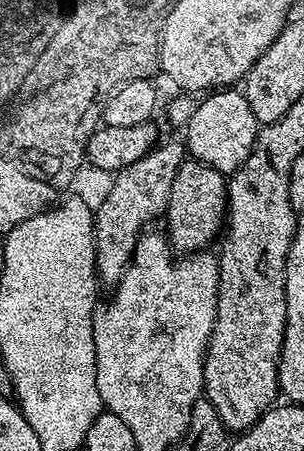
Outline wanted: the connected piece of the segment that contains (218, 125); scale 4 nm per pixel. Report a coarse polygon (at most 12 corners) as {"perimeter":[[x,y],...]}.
{"perimeter":[[237,88],[194,105],[188,153],[221,174],[251,156],[259,124]]}

